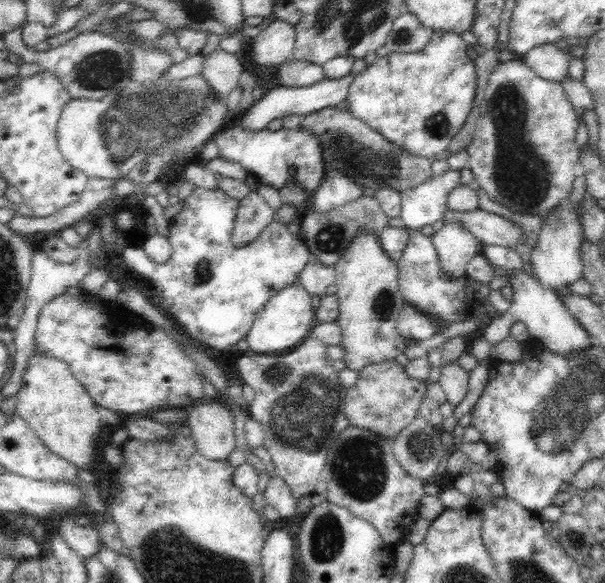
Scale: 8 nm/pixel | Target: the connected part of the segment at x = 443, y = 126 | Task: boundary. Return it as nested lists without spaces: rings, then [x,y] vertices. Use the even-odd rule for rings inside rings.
[[[435,31],[421,51],[390,53],[377,58],[363,72],[356,75],[347,95],[348,110],[357,119],[377,130],[383,137],[405,148],[411,154],[432,159],[443,153],[462,129],[470,112],[476,88],[474,62],[467,55],[468,44],[451,31]]]

